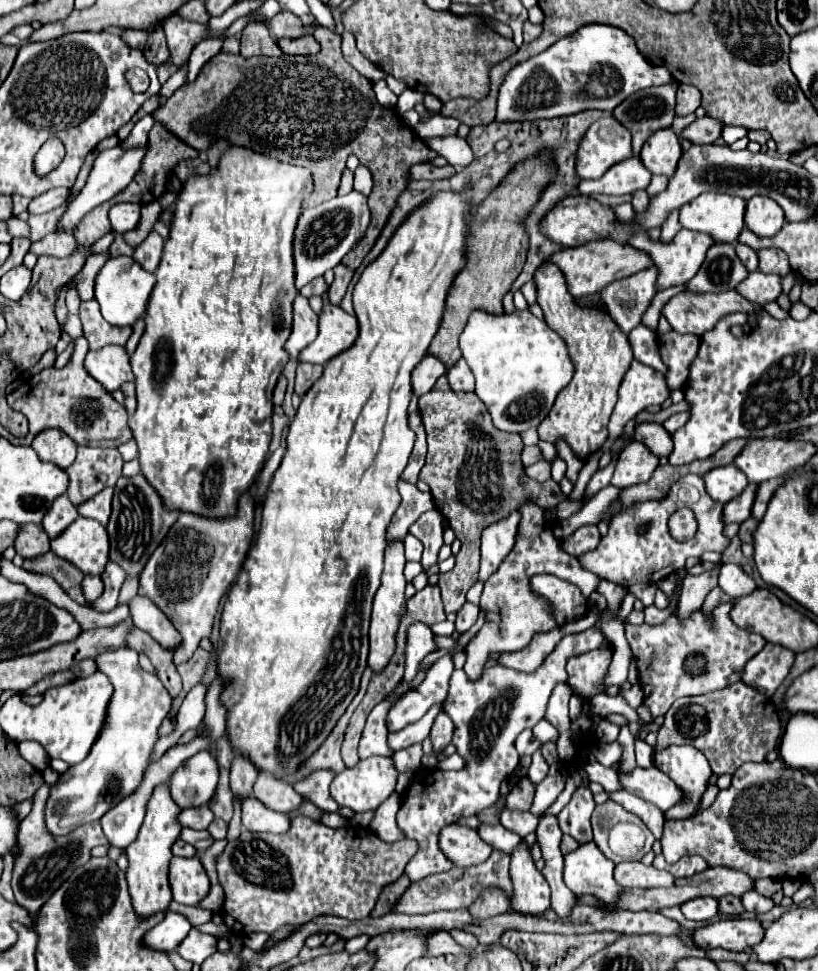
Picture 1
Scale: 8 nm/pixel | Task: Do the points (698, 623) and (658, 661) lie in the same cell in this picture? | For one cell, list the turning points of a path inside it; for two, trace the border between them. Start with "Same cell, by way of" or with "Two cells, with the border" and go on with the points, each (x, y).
Same cell, by way of (688, 650)

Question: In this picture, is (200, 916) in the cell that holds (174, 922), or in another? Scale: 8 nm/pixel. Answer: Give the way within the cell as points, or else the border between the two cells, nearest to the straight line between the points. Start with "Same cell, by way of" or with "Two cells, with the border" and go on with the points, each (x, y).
Two cells, with the border (168, 910), (176, 911), (177, 913), (181, 913), (181, 915), (184, 915), (191, 922), (193, 928)

